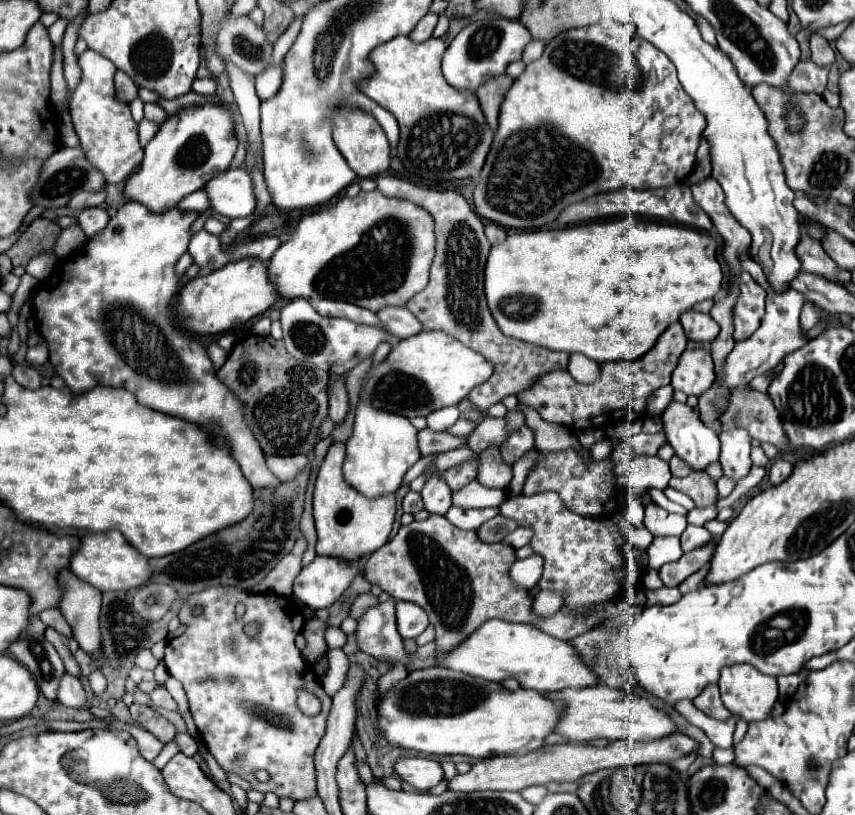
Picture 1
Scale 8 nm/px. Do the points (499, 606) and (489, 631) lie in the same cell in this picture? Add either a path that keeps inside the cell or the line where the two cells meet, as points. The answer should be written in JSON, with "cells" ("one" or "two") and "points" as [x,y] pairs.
{"cells":"two","points":[[439,656],[460,645],[485,621],[496,618],[508,622],[528,623],[557,639],[570,642]]}

